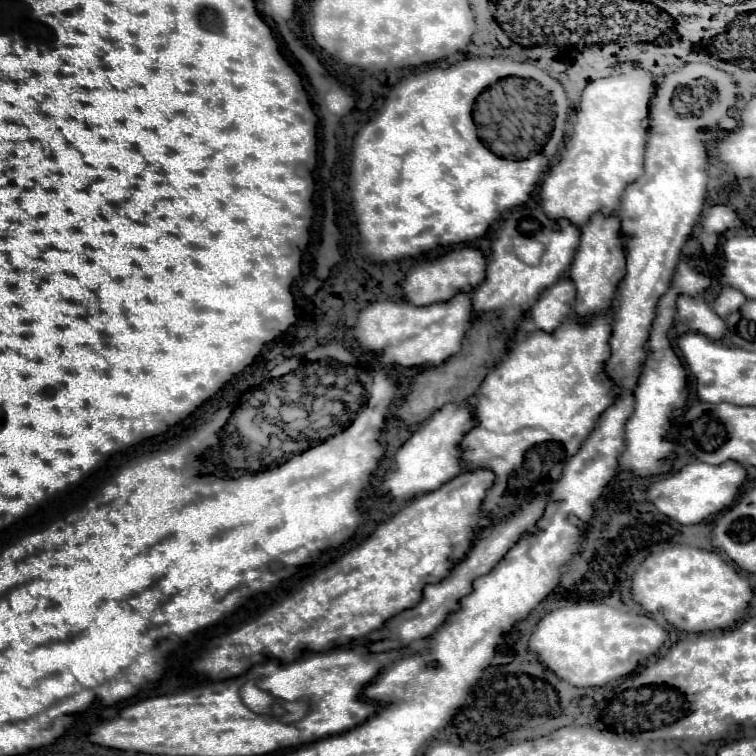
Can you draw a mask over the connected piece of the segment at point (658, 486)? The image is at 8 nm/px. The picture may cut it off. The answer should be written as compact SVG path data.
M697 461L697 463L689 463L683 469L671 473L671 477L655 481L649 487L649 499L655 503L655 507L663 515L683 525L693 525L729 507L737 495L737 489L745 481L745 477L747 477L747 469L737 461L725 461L721 465L709 465L709 463Z

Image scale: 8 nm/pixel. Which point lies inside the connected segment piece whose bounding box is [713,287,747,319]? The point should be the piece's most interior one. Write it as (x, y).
(728, 302)

